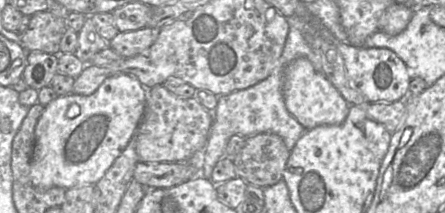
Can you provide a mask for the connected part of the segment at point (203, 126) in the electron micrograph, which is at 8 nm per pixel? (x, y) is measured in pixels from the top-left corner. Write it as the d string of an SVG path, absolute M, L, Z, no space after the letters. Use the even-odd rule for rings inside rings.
M163 84L147 91L144 116L136 131L136 151L139 160L147 163L188 162L197 151L205 149L213 112L197 100L181 98L168 91Z

